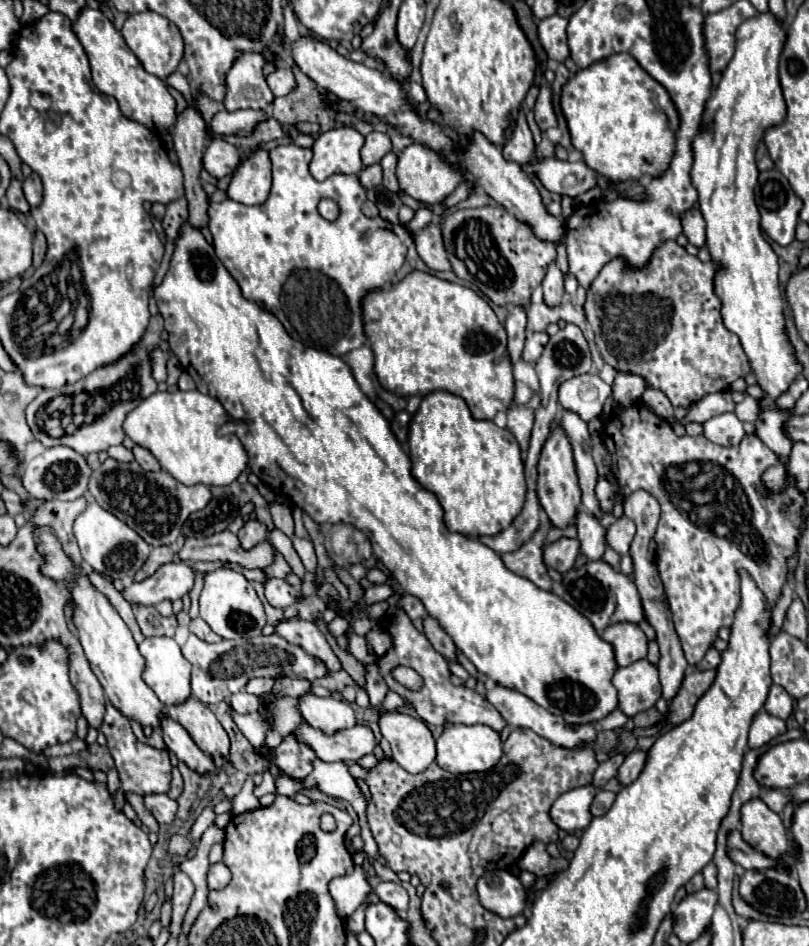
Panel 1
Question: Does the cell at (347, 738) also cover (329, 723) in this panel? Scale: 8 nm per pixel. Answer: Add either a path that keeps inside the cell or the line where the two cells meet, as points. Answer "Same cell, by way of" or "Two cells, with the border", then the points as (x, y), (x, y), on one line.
Two cells, with the border (303, 720), (329, 736), (336, 733), (336, 731), (355, 727), (357, 724)

